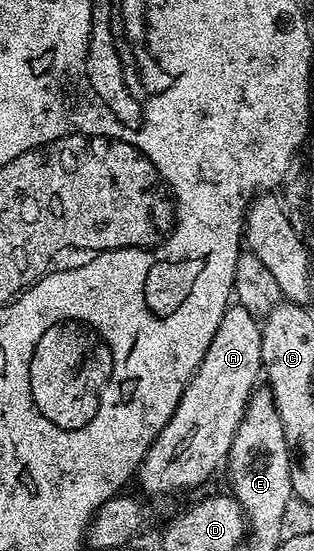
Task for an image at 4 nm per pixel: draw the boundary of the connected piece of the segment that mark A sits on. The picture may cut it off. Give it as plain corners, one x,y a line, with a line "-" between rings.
238,304
230,305
229,309
224,312
223,321
220,322
214,338
208,344
203,362
193,373
191,382
185,385
175,414
153,440
147,454
144,455
143,462
140,463
135,482
145,493
151,496
163,496
179,490
195,488
220,465
221,467
224,465
228,459
231,442
234,441
235,430
242,421
249,398
258,383
263,368
261,360
262,334
258,319
245,307

